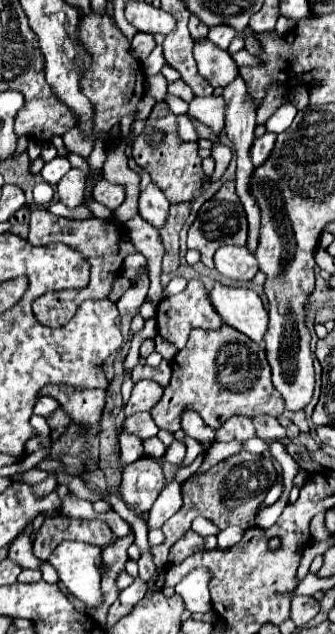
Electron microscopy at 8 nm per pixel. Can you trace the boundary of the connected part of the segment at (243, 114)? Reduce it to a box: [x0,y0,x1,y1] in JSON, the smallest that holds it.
[222,77,260,253]

